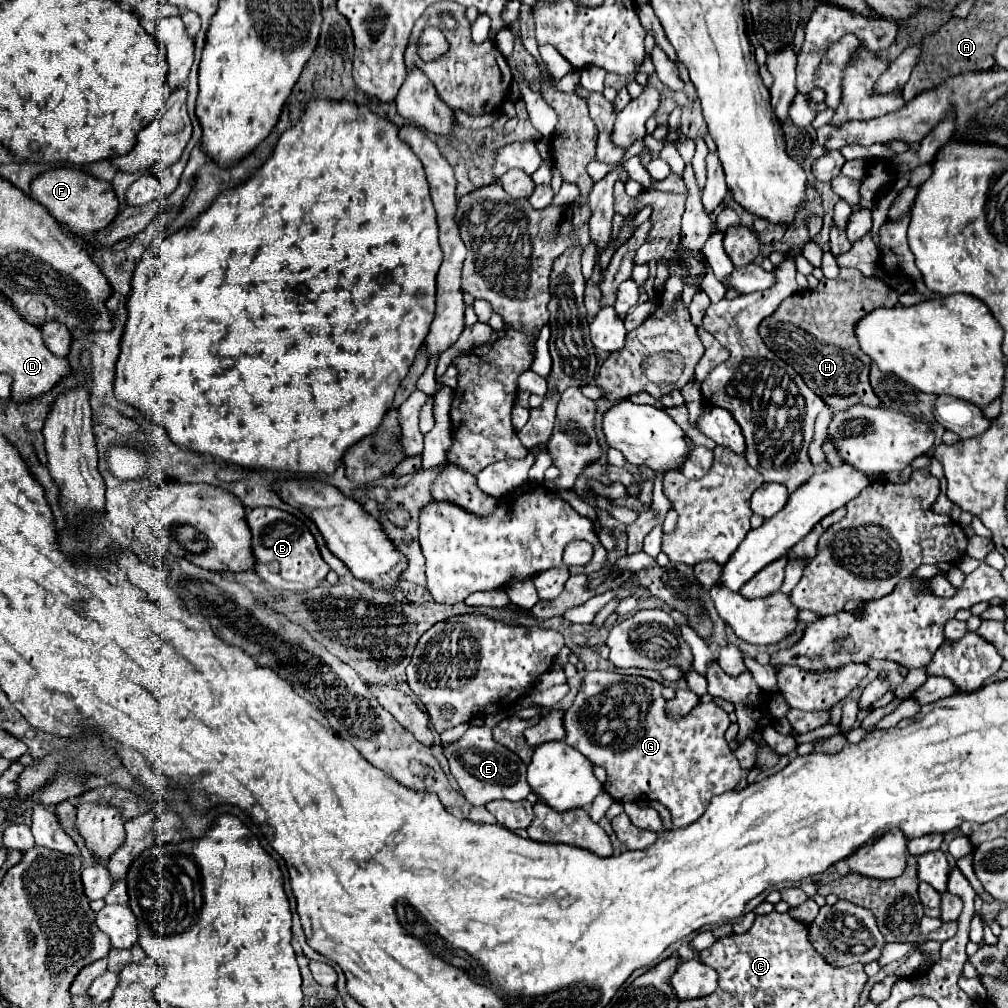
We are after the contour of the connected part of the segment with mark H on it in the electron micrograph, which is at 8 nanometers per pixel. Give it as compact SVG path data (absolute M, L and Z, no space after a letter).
M841 269L837 279L823 279L817 289L787 297L777 311L761 323L759 335L765 345L791 365L803 377L805 385L829 405L831 413L841 413L857 403L879 407L881 401L869 385L871 359L857 345L855 325L873 309L889 309L897 303L899 293L883 281L867 279L857 269Z

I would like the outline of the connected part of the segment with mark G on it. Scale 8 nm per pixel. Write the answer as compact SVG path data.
M589 671L583 677L573 705L565 711L565 743L573 745L573 749L581 751L581 755L585 755L591 763L601 765L607 771L605 791L615 801L657 801L669 809L673 827L687 827L703 815L711 797L739 785L741 767L723 737L729 727L729 717L721 707L715 703L699 703L687 717L675 721L663 713L665 699L661 697L661 689L661 683L647 677L619 675L613 671Z

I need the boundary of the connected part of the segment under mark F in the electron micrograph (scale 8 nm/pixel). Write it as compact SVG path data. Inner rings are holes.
M59 167L59 169L39 175L31 183L31 197L37 203L41 203L59 223L67 225L77 235L105 229L119 213L119 201L113 193L111 183L99 181L99 179L95 179L83 171L71 169L71 167Z

